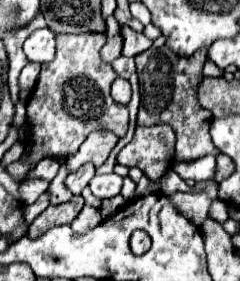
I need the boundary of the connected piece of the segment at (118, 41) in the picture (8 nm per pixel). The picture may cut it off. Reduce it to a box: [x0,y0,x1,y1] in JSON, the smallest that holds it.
[100,16,122,62]

